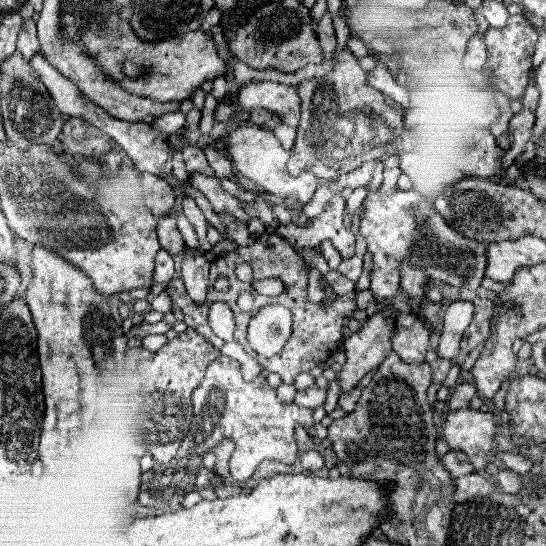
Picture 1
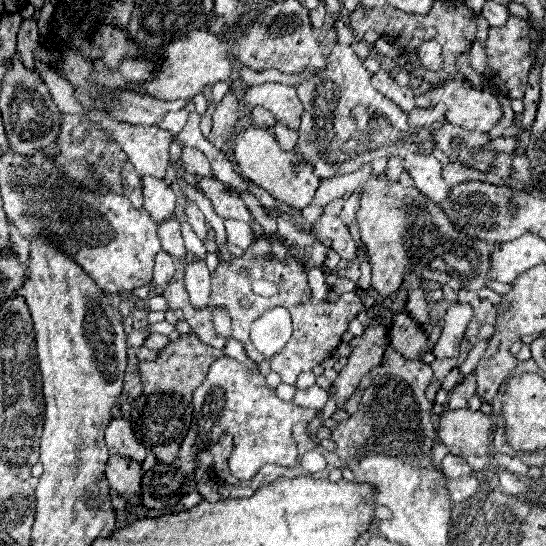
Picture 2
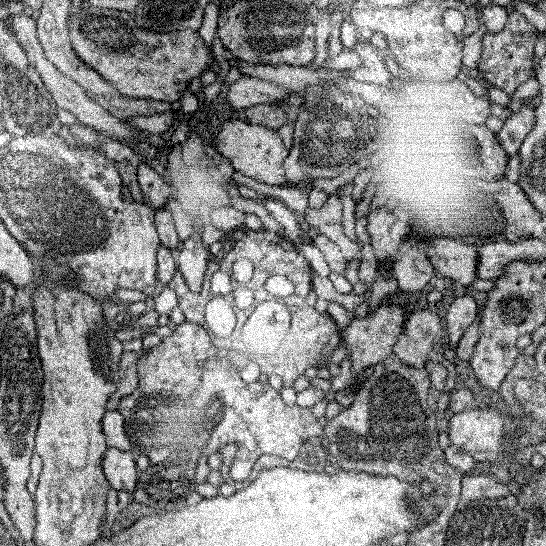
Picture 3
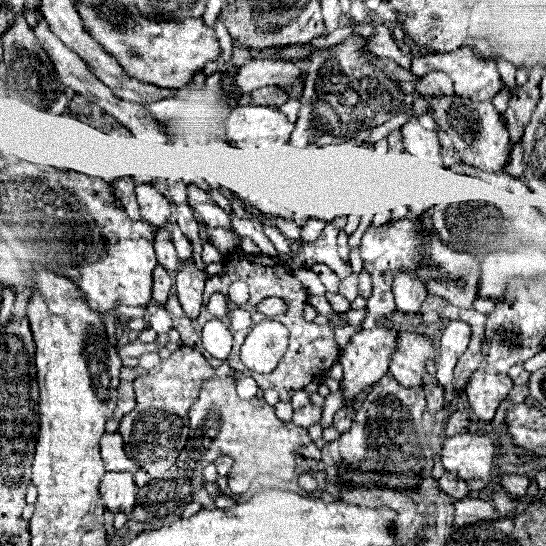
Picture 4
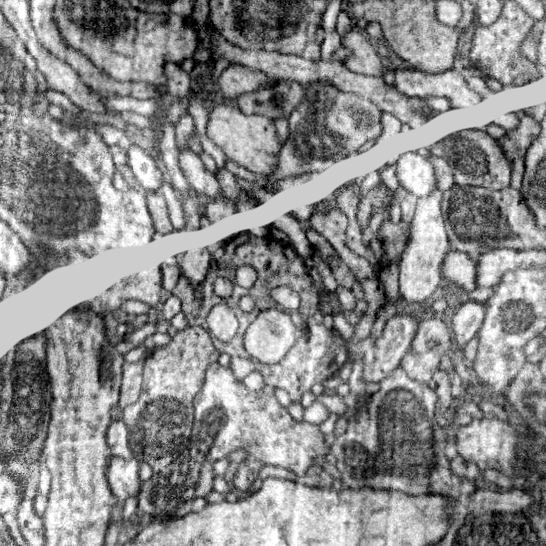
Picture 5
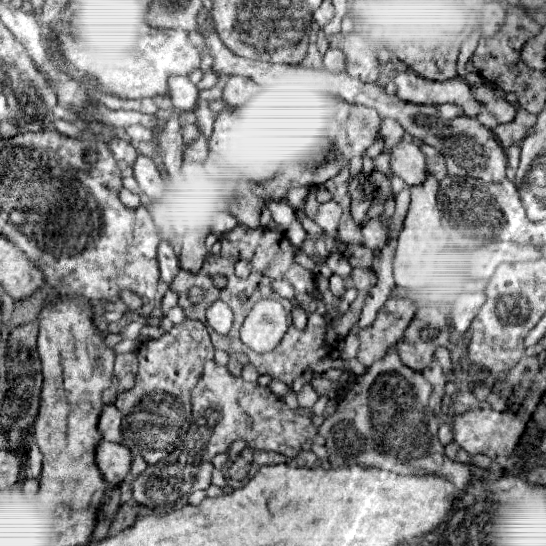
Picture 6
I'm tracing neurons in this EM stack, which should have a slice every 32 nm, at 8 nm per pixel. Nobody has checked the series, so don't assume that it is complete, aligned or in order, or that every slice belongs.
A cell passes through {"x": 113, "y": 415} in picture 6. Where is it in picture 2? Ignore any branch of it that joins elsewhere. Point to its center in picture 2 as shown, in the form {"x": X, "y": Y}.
{"x": 120, "y": 439}

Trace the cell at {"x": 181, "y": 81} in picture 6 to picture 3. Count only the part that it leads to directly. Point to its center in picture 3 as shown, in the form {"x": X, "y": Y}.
{"x": 191, "y": 105}

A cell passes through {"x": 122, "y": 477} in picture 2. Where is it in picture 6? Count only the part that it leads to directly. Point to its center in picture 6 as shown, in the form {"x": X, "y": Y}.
{"x": 115, "y": 463}

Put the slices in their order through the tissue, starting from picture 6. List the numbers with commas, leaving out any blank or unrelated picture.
6, 5, 3, 4, 1, 2

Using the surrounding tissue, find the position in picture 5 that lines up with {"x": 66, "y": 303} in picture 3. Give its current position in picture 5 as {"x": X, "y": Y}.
{"x": 74, "y": 320}

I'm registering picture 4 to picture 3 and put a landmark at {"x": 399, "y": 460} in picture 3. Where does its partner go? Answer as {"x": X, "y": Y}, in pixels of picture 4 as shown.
{"x": 394, "y": 488}

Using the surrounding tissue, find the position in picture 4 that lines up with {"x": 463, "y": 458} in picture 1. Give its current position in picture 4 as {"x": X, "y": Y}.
{"x": 458, "y": 483}

